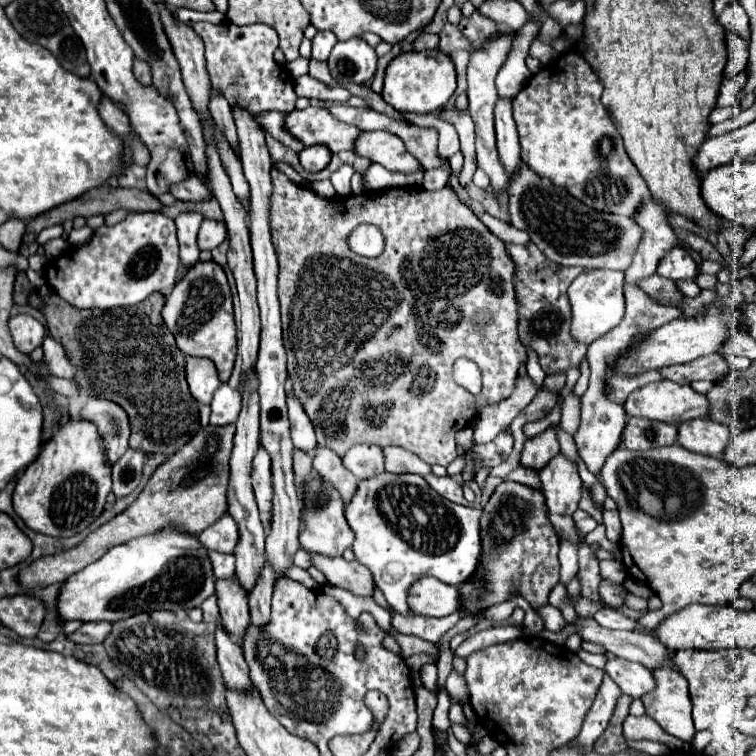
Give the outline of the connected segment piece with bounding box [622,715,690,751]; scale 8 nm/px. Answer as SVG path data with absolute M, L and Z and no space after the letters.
M628 715L624 719L624 737L626 739L650 739L650 741L660 741L664 745L668 745L670 749L676 751L689 751L690 744L687 742L680 741L672 735L666 735L662 731L660 725L654 723L652 717L648 715L640 715L640 717L634 717L634 715Z

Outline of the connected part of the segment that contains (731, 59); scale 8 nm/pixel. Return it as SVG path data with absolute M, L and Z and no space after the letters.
M726 31L726 43L728 43L728 65L724 69L724 77L738 75L746 69L748 63L748 43L736 35L736 31Z

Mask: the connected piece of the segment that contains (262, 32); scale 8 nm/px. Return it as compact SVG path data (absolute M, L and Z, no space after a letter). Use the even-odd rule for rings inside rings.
M224 21L220 25L194 23L192 29L196 31L196 35L200 35L200 39L206 45L208 73L210 73L212 87L218 95L226 97L226 101L230 103L232 109L240 107L254 117L258 117L260 113L266 113L266 111L288 113L294 109L296 93L294 93L294 83L290 81L292 75L288 73L286 67L282 67L274 61L274 51L278 47L278 35L272 27L262 25L262 23L238 27L234 23ZM244 99L246 101L256 99L252 103L252 105L256 105L256 107L252 107L256 111L248 109L248 103L244 103Z

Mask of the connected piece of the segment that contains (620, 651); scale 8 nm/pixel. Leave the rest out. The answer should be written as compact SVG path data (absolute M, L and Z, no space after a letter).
M576 617L574 627L582 641L598 643L616 657L642 663L648 669L672 667L668 661L670 651L654 635L642 635L636 631L610 631L600 627L594 619L584 617Z

